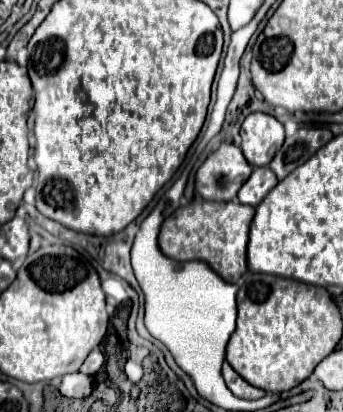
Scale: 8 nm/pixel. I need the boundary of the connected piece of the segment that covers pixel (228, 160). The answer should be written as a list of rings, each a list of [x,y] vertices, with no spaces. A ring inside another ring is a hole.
[[[222,142],[218,150],[210,152],[196,172],[196,190],[204,200],[236,200],[240,186],[252,174],[242,150],[236,144]]]

